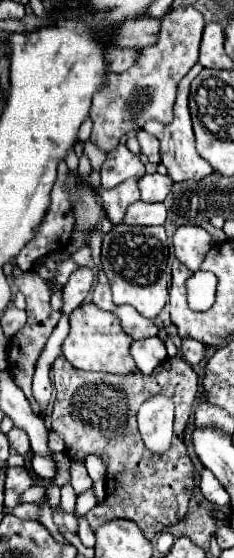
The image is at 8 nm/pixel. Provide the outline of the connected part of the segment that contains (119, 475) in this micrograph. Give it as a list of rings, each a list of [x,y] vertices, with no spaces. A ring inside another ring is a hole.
[[[62,355],[54,361],[52,375],[58,395],[52,411],[52,429],[64,437],[70,461],[82,463],[88,455],[98,455],[106,463],[108,497],[86,515],[92,531],[112,519],[130,519],[140,527],[146,539],[152,539],[152,535],[184,519],[188,511],[194,487],[194,467],[186,453],[184,427],[198,391],[198,377],[184,359],[170,359],[172,361],[158,365],[152,375],[142,375],[140,371],[130,375],[80,371]],[[158,393],[170,397],[176,405],[172,447],[162,455],[146,449],[136,427],[138,407]]]

